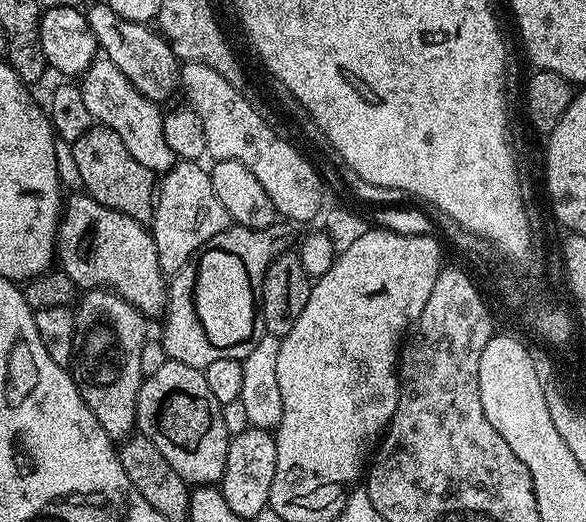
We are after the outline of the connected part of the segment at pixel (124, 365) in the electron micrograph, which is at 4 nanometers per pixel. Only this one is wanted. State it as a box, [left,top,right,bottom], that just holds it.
[69,289,149,441]

